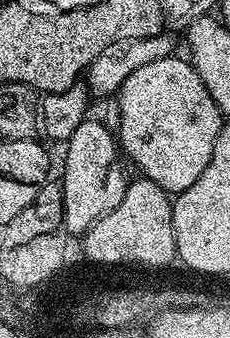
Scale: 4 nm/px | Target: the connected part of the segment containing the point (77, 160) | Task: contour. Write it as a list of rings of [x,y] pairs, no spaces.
[[[88,116],[72,132],[72,136],[64,143],[66,159],[62,162],[62,211],[66,233],[70,236],[85,234],[100,216],[112,212],[120,200],[124,200],[128,175],[122,171],[123,159],[120,157],[120,143],[115,131],[105,121]]]

